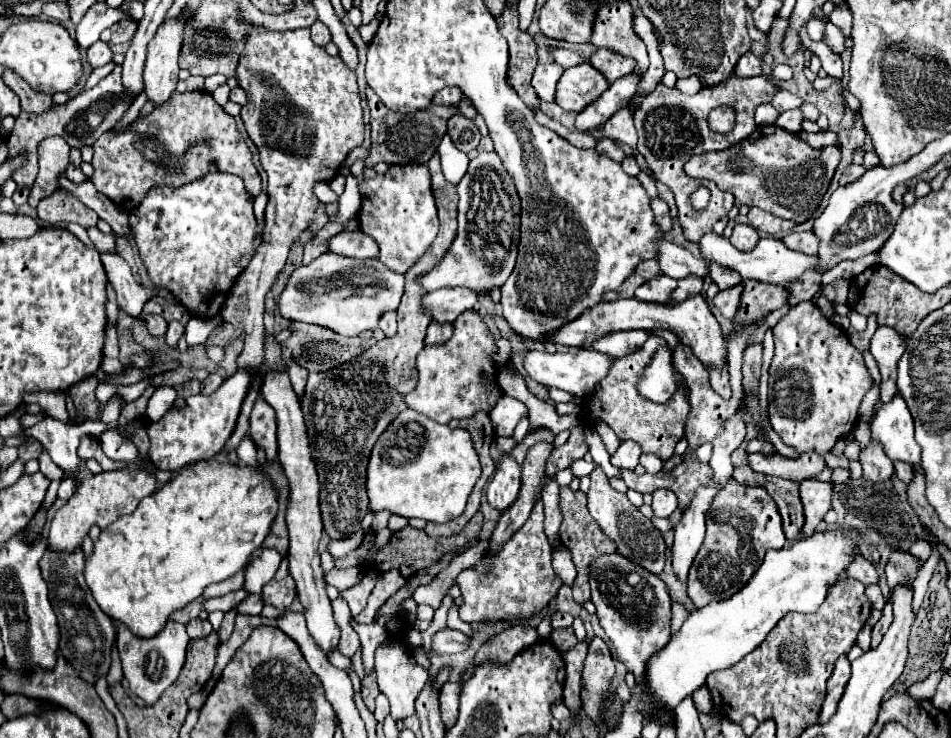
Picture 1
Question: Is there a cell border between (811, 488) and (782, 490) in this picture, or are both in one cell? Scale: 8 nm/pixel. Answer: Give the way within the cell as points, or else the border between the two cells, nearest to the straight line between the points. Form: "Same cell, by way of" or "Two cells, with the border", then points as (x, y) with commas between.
Two cells, with the border (799, 484), (799, 492), (802, 500), (802, 505), (804, 506), (805, 515), (804, 528), (802, 529), (803, 536)

